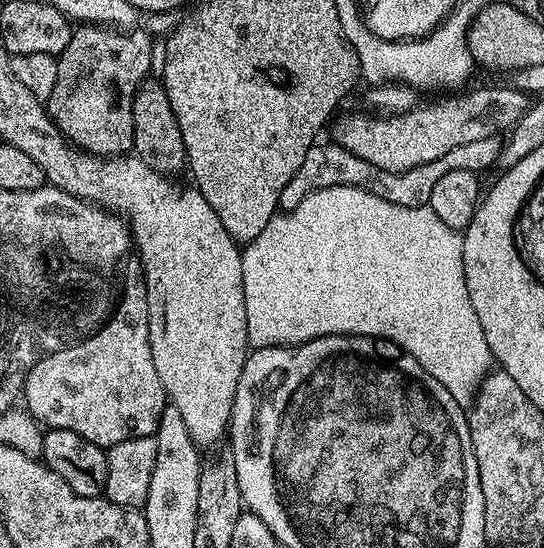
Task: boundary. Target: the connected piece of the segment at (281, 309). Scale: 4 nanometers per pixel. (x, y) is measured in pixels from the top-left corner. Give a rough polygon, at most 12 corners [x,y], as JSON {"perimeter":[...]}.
{"perimeter":[[338,185],[246,242],[251,349],[401,347],[459,405],[493,369],[463,239]]}

